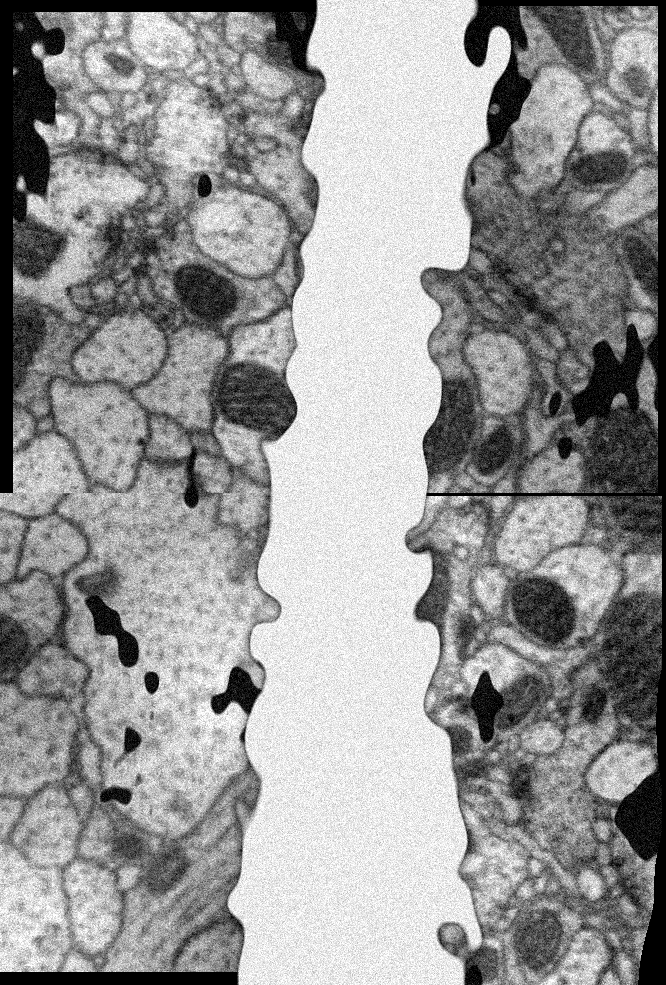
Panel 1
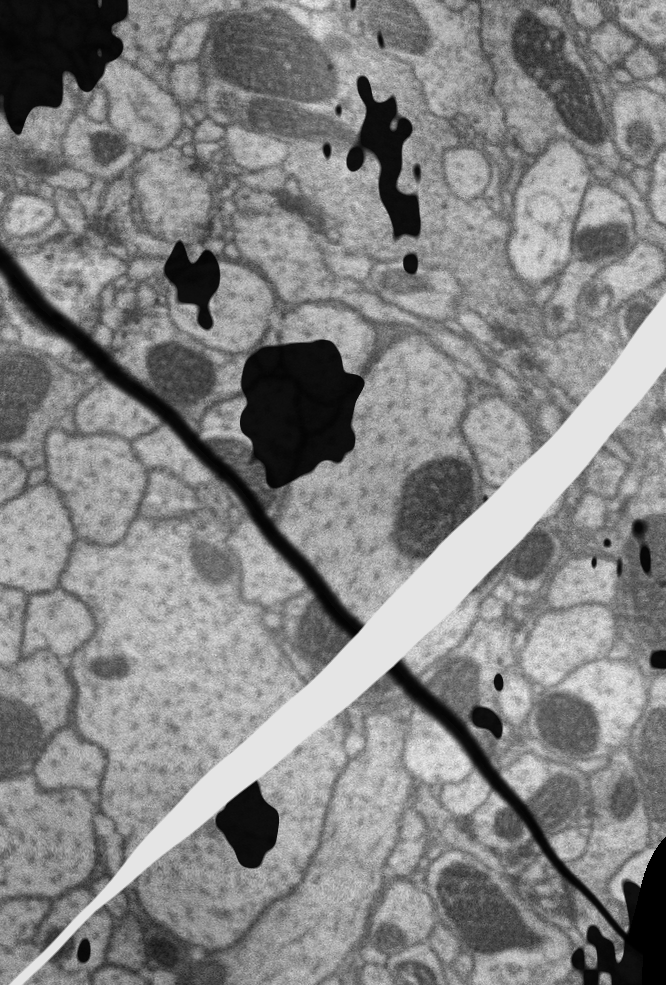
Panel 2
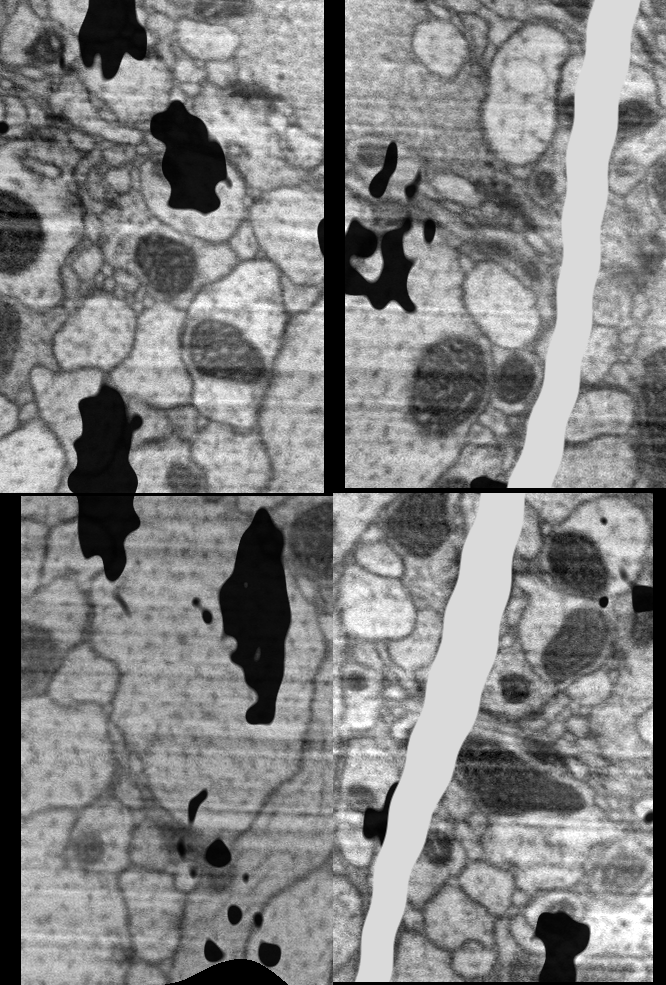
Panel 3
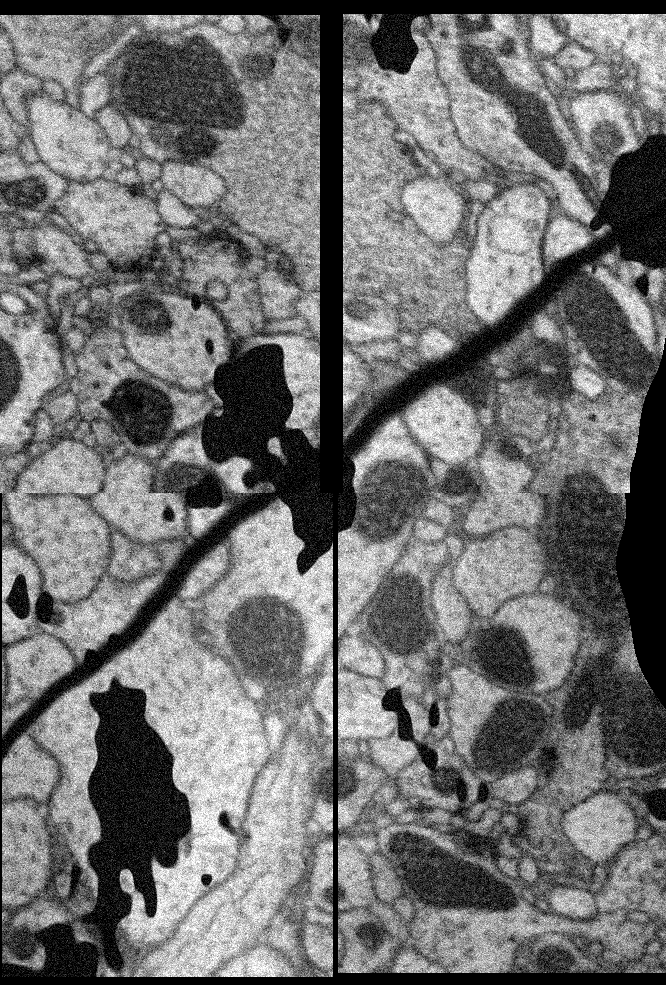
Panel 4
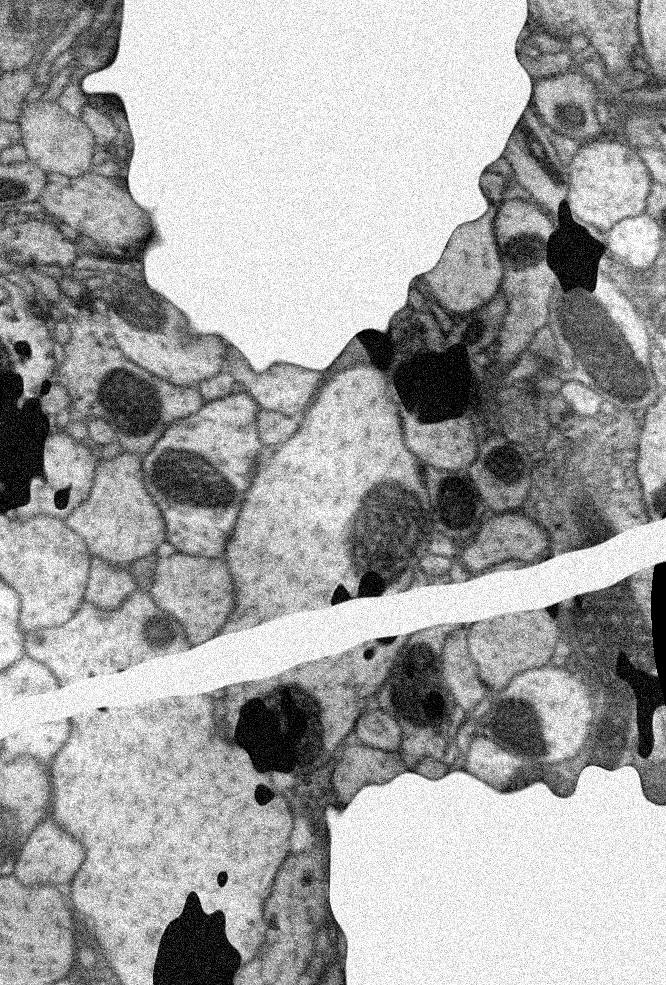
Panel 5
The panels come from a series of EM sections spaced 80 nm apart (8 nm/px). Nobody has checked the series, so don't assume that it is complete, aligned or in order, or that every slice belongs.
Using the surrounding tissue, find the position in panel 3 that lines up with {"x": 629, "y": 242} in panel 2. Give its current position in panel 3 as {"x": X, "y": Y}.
{"x": 658, "y": 111}

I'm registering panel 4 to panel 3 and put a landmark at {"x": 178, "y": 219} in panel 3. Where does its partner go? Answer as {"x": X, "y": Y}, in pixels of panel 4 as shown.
{"x": 158, "y": 363}

